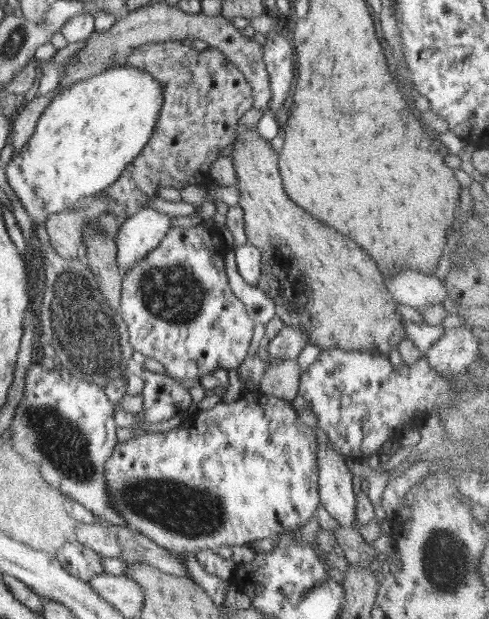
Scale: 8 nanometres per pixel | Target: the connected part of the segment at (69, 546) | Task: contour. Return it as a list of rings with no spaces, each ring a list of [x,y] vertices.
[[[65,543],[57,551],[57,559],[65,570],[83,582],[91,582],[94,576],[104,573],[101,556],[95,551],[81,547],[79,543]]]

